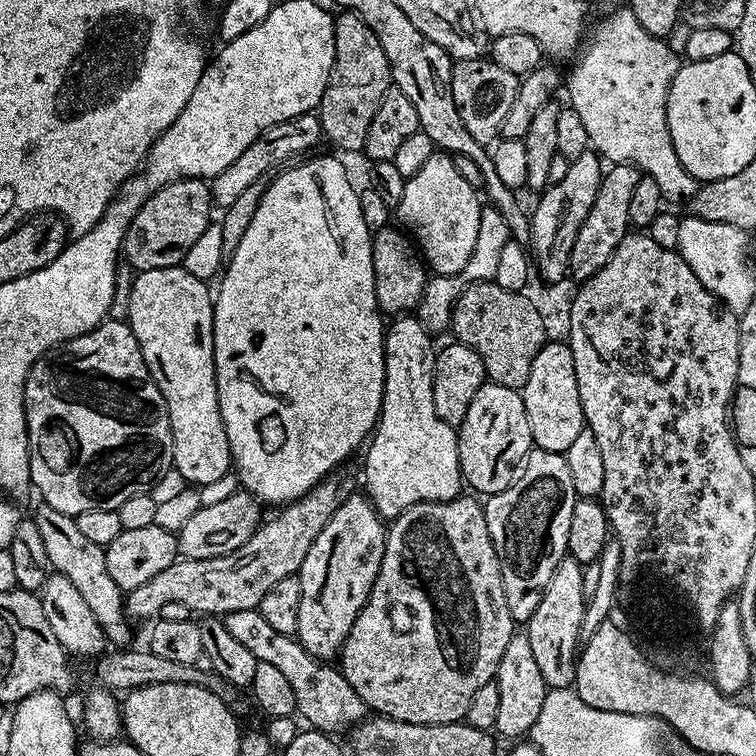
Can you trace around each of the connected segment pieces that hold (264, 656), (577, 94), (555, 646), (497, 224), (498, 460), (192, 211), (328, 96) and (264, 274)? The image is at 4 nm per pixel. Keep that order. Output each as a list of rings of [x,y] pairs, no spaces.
[[[257,609],[234,610],[223,617],[223,622],[226,630],[230,630],[230,634],[234,634],[234,638],[238,638],[238,642],[242,642],[242,646],[246,646],[246,650],[250,650],[250,654],[254,654],[258,662],[270,662],[270,666],[275,666],[290,681],[296,699],[296,712],[300,716],[304,715],[312,723],[309,725],[313,729],[337,734],[336,732],[342,731],[343,728],[355,728],[369,715],[368,705],[362,702],[354,686],[346,682],[339,667],[314,659],[295,636],[278,634],[278,630],[274,630],[274,626],[270,626],[270,622],[266,622],[266,618],[262,618]]]
[[[624,6],[620,8],[617,12],[612,12],[609,16],[604,16],[596,25],[592,28],[592,37],[588,40],[588,45],[580,52],[580,57],[576,60],[576,65],[572,68],[572,73],[566,76],[566,88],[568,84],[568,100],[567,103],[571,106],[576,113],[582,117],[582,122],[586,126],[586,134],[588,135],[589,145],[609,165],[614,164],[634,164],[640,169],[643,175],[654,178],[658,182],[658,186],[662,189],[662,194],[664,195],[665,201],[672,202],[672,200],[680,200],[680,202],[686,202],[693,194],[696,193],[698,187],[698,181],[691,176],[686,170],[686,166],[682,166],[682,162],[678,158],[678,154],[674,150],[674,142],[670,138],[670,130],[668,129],[668,119],[666,118],[666,106],[668,105],[668,91],[670,86],[674,82],[674,74],[679,70],[682,63],[681,57],[678,55],[676,57],[676,52],[674,49],[668,45],[669,41],[667,39],[650,34],[646,30],[642,30],[642,22],[638,22],[638,18],[634,18],[631,7]]]
[[[564,559],[554,570],[554,578],[550,578],[550,586],[542,594],[542,602],[538,602],[538,610],[526,622],[526,631],[530,638],[530,647],[534,659],[538,661],[538,671],[548,683],[549,689],[572,688],[576,683],[576,658],[582,647],[580,627],[584,613],[582,594],[582,576],[585,569],[578,561]]]
[[[495,206],[481,207],[478,218],[478,242],[474,242],[474,254],[470,254],[470,262],[466,262],[464,269],[453,276],[429,275],[428,285],[424,287],[424,293],[419,304],[414,309],[416,319],[422,322],[422,326],[429,334],[449,331],[452,323],[452,311],[458,302],[460,295],[471,284],[477,284],[483,280],[495,281],[498,261],[502,255],[502,249],[510,239],[506,218]]]
[[[486,382],[474,394],[470,410],[458,429],[460,441],[460,475],[473,493],[490,497],[506,490],[518,475],[527,455],[534,445],[530,434],[530,422],[526,418],[523,395],[517,389]]]
[[[185,178],[162,186],[162,190],[153,194],[142,210],[134,214],[134,222],[130,222],[130,230],[124,235],[123,259],[128,259],[136,272],[183,265],[186,250],[190,250],[202,230],[213,223],[212,212],[212,189],[203,179]]]
[[[344,10],[335,17],[334,30],[334,62],[330,70],[330,78],[326,82],[326,90],[318,105],[320,127],[325,141],[329,140],[336,148],[344,152],[359,153],[366,142],[366,130],[370,130],[370,122],[374,122],[374,114],[378,114],[378,106],[389,88],[393,87],[390,66],[386,62],[386,50],[382,50],[382,42],[374,38],[374,30],[366,26],[366,22],[358,14]]]
[[[316,156],[305,164],[298,163],[302,162],[285,167],[279,173],[281,176],[277,175],[265,190],[264,197],[258,202],[258,210],[254,210],[254,218],[246,229],[246,234],[242,234],[242,242],[238,242],[238,250],[231,260],[227,261],[219,277],[220,293],[215,293],[212,310],[218,410],[226,426],[232,463],[235,471],[240,471],[240,480],[244,483],[241,485],[265,505],[276,504],[275,506],[292,503],[298,497],[306,495],[328,473],[337,471],[343,465],[340,463],[360,443],[363,445],[371,437],[376,421],[380,418],[380,407],[384,401],[386,320],[376,301],[372,261],[373,233],[366,226],[366,222],[362,222],[362,206],[357,185],[352,185],[343,162],[335,160],[332,156]]]

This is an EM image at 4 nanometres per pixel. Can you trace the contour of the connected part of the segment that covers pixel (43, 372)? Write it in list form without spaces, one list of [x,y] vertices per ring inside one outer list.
[[[109,318],[94,330],[90,330],[85,336],[79,336],[73,340],[67,340],[65,344],[57,344],[55,348],[46,353],[30,370],[30,374],[24,383],[24,413],[26,414],[26,426],[28,427],[28,453],[30,454],[30,478],[32,488],[40,491],[40,500],[48,504],[54,510],[70,517],[76,517],[85,510],[116,510],[126,502],[126,498],[134,498],[134,494],[149,491],[152,483],[173,467],[172,455],[172,431],[170,430],[170,418],[166,410],[166,402],[162,398],[162,390],[154,382],[146,362],[142,358],[142,350],[138,346],[138,338],[134,338],[132,327],[123,319]]]

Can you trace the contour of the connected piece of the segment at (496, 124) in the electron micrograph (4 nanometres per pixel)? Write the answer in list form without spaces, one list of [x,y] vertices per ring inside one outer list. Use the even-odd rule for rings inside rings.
[[[491,58],[474,60],[457,60],[452,66],[452,93],[454,106],[458,106],[458,114],[462,114],[462,123],[466,130],[478,142],[488,146],[499,137],[502,121],[514,103],[514,94],[518,78],[510,74],[510,70],[502,70]]]

